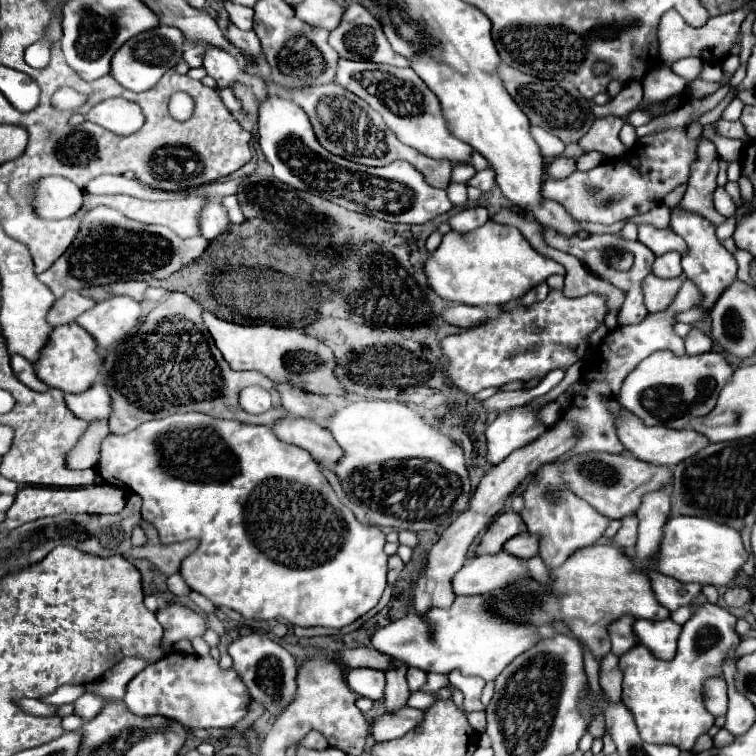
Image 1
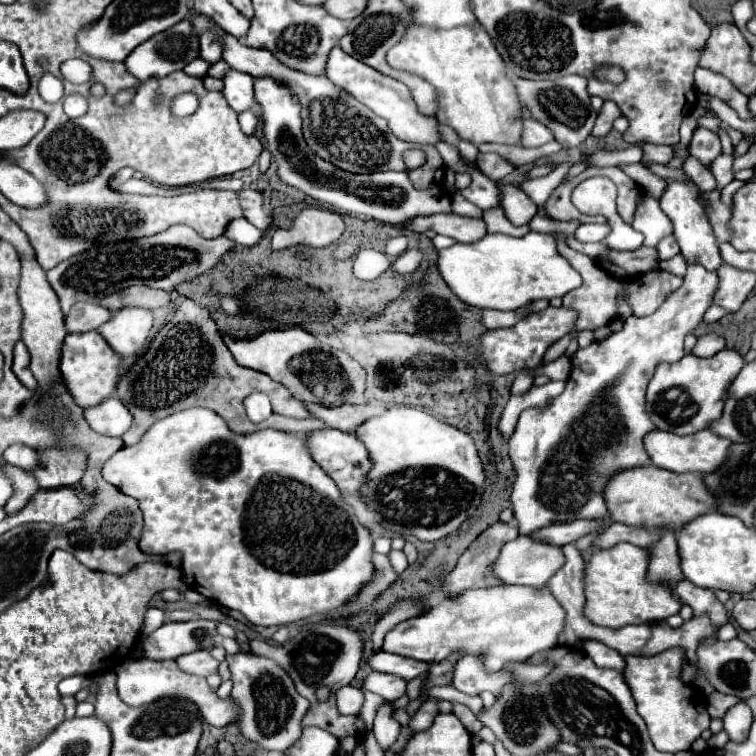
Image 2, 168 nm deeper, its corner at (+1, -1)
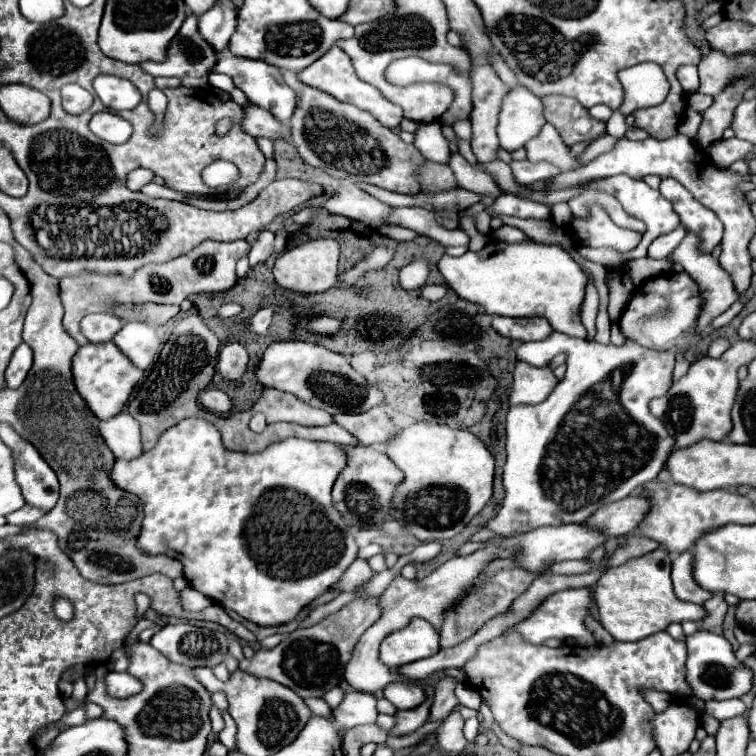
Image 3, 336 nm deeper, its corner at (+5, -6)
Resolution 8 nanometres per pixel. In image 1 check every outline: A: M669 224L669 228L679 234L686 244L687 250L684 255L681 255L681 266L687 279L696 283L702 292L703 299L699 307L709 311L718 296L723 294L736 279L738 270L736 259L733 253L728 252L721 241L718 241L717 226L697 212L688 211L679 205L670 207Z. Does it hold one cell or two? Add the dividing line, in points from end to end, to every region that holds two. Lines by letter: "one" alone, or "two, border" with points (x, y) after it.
A: one

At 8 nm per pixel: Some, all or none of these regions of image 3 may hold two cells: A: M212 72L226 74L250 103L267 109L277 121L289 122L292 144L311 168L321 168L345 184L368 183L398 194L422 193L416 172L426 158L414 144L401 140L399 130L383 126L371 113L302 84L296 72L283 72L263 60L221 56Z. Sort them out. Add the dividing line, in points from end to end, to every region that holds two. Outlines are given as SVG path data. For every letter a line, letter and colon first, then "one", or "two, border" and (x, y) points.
A: two, border (283, 72), (281, 78), (294, 91), (295, 95), (295, 109), (289, 121)

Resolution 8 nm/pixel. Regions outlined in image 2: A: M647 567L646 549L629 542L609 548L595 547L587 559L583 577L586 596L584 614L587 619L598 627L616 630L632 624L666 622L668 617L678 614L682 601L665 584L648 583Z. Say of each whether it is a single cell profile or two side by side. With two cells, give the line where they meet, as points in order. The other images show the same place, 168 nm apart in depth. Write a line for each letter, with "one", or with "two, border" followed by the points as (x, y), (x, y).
A: one

